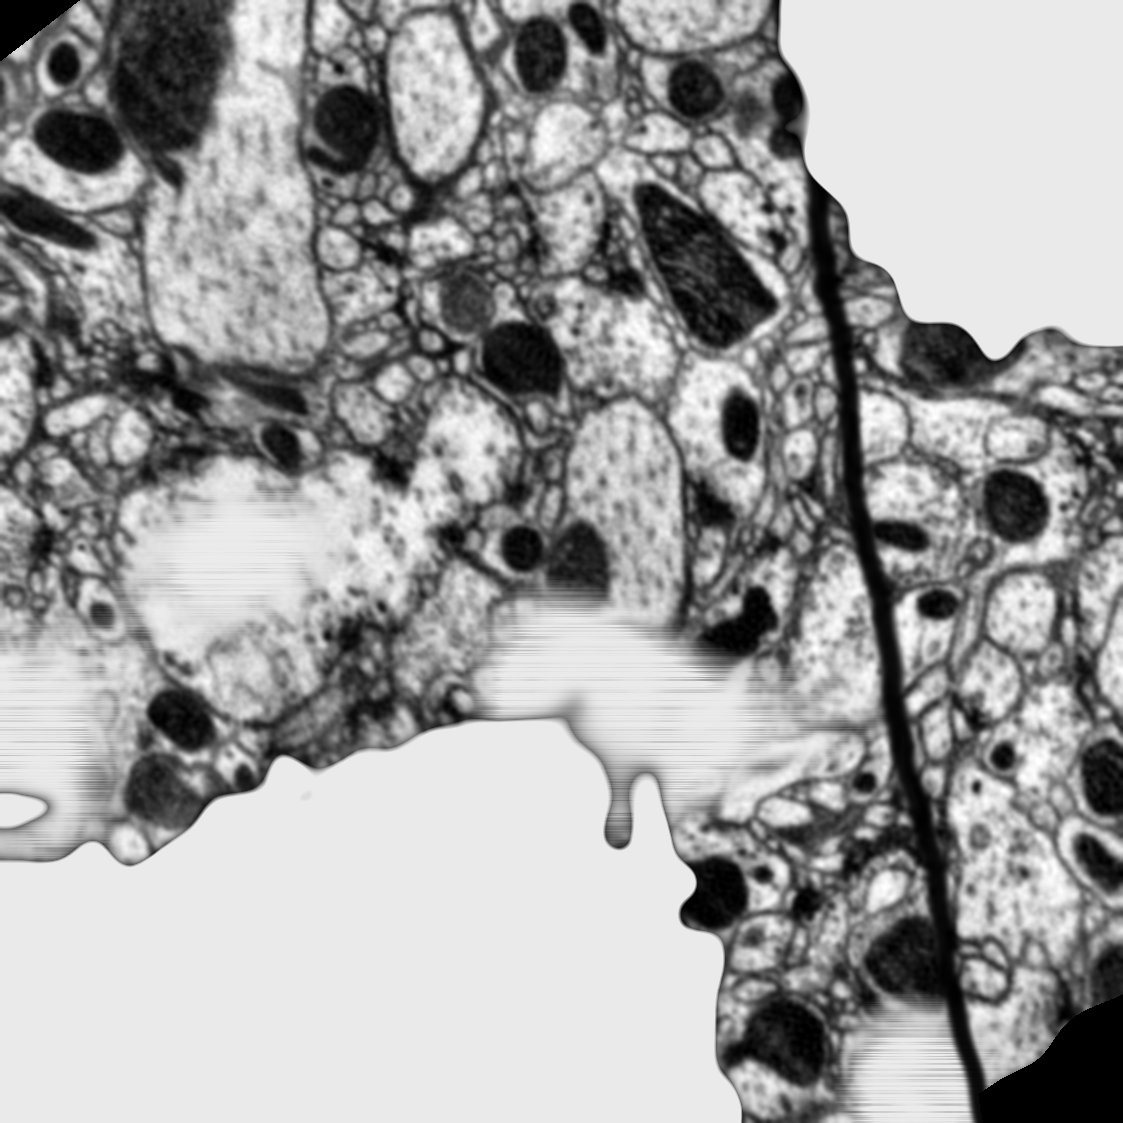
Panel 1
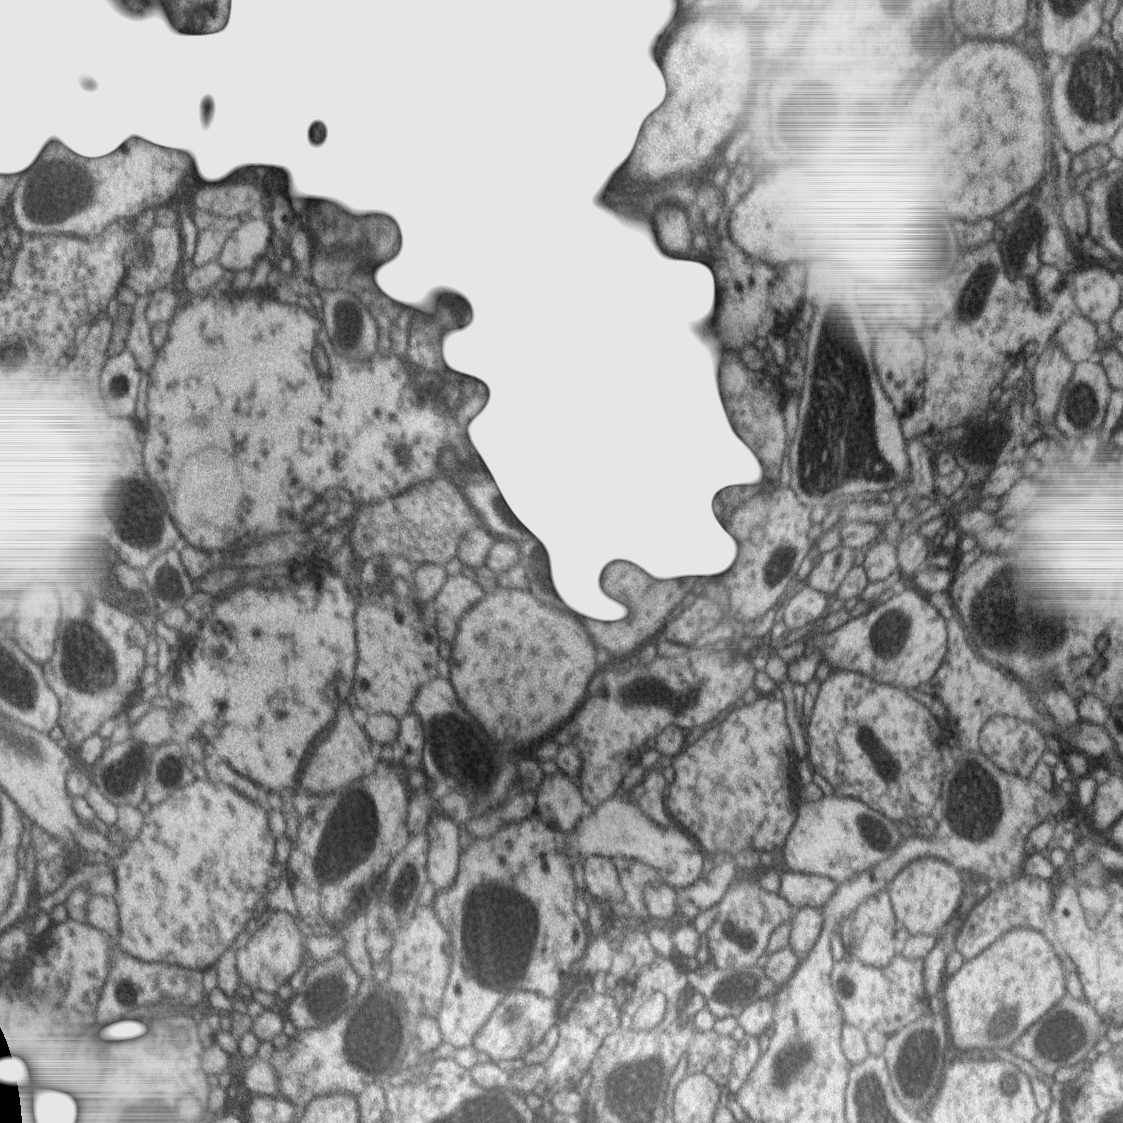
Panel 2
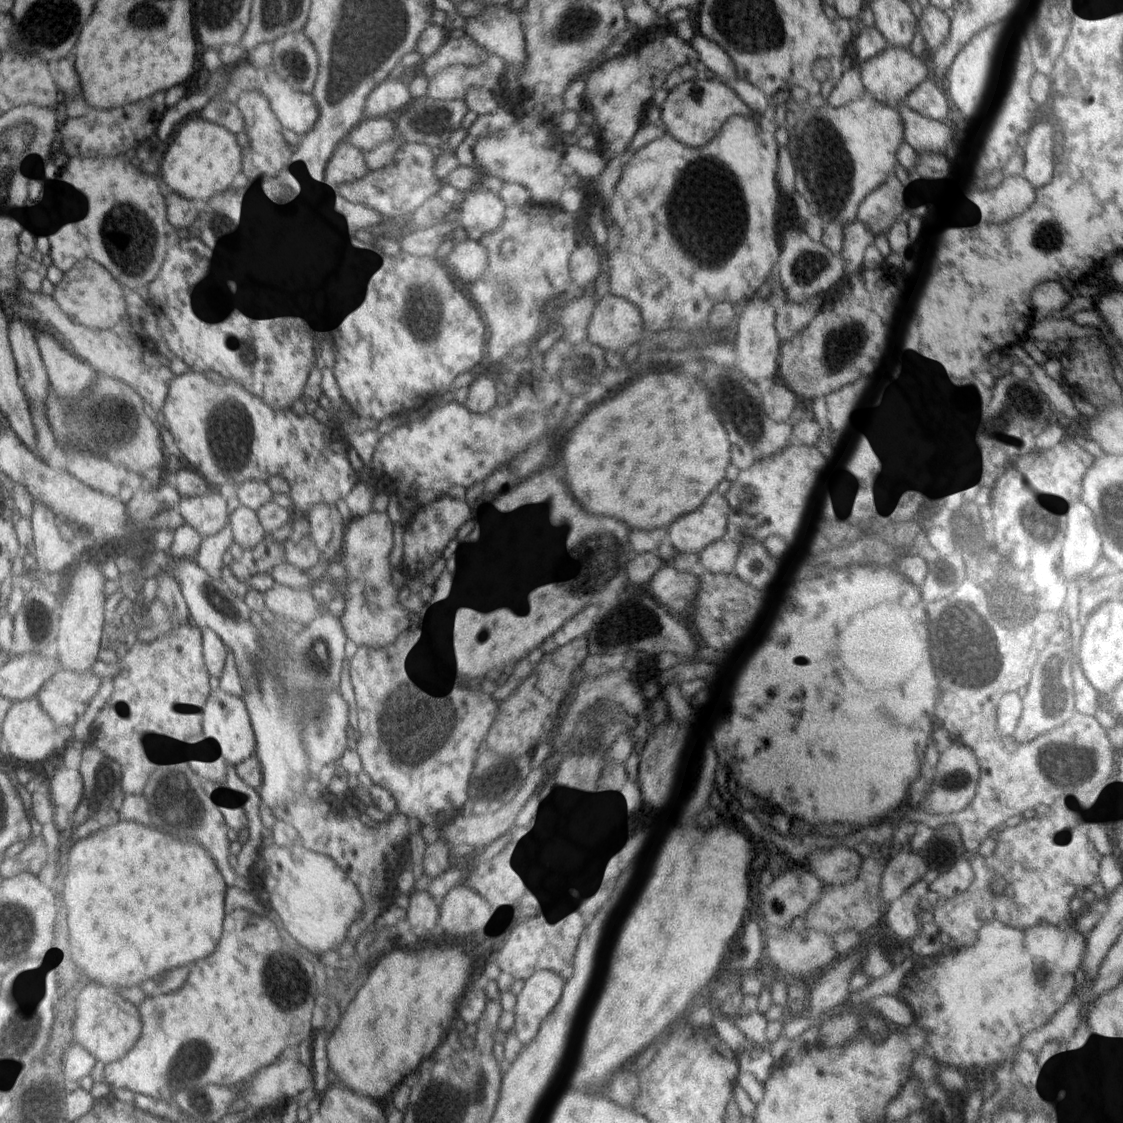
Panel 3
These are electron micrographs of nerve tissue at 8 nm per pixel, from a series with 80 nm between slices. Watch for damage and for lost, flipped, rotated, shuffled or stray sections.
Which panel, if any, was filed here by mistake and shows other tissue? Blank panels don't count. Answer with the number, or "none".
none

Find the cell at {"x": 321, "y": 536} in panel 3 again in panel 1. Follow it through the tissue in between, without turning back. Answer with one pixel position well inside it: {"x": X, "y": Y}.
{"x": 798, "y": 449}

